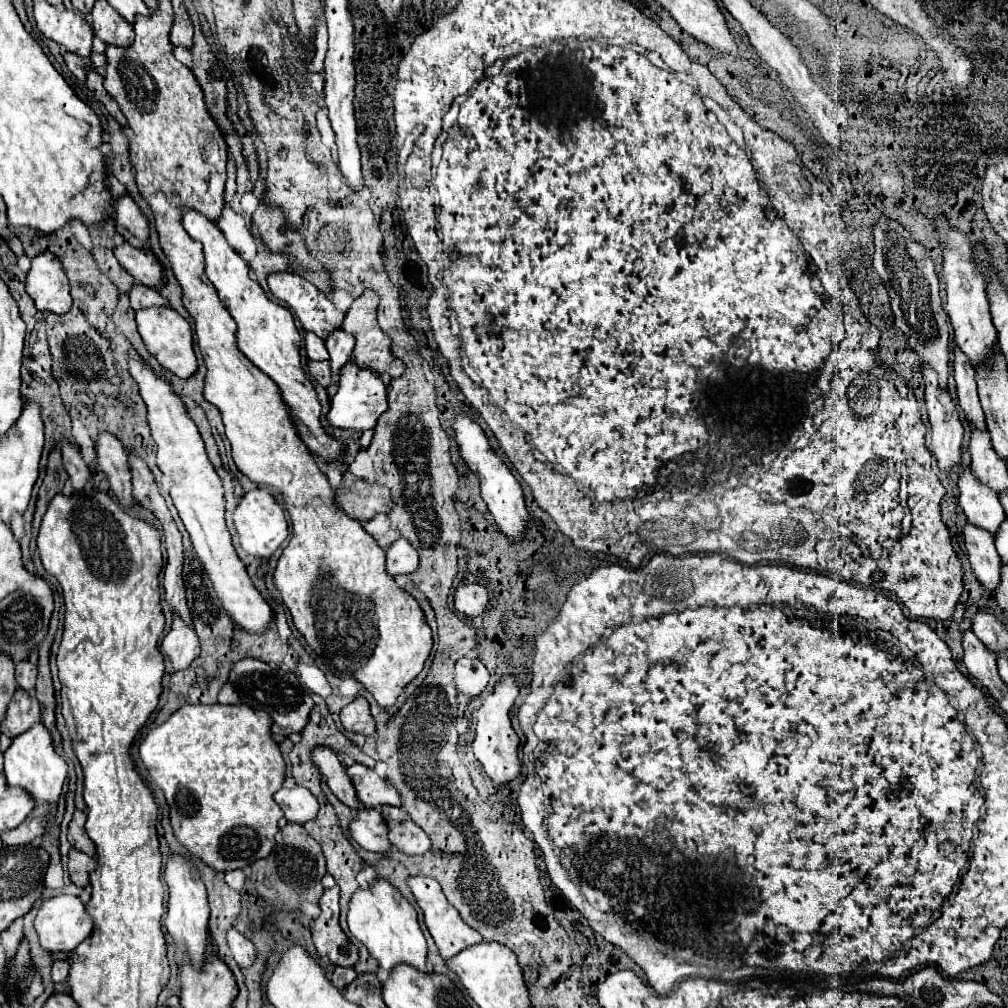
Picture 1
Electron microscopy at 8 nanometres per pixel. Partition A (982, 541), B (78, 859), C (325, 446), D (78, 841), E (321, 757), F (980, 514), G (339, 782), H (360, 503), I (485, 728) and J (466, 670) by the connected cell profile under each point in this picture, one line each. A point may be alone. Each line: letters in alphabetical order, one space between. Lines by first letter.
A
B
C
D
E G
F
H
I
J

